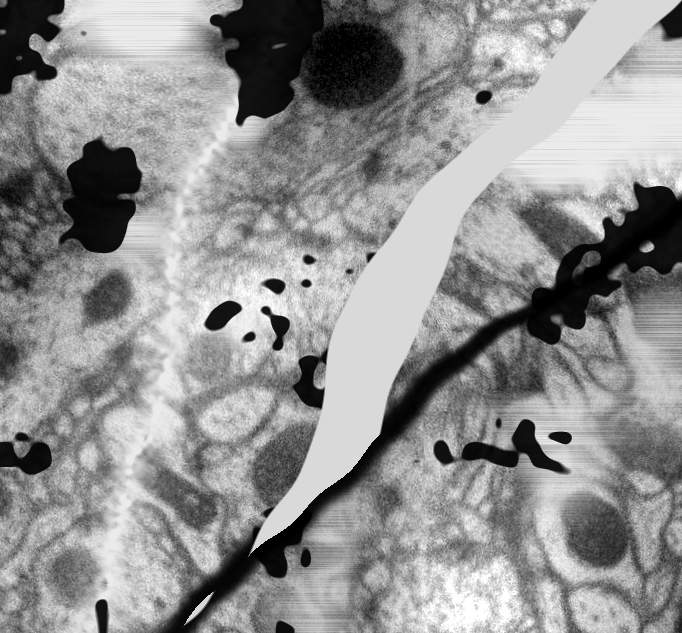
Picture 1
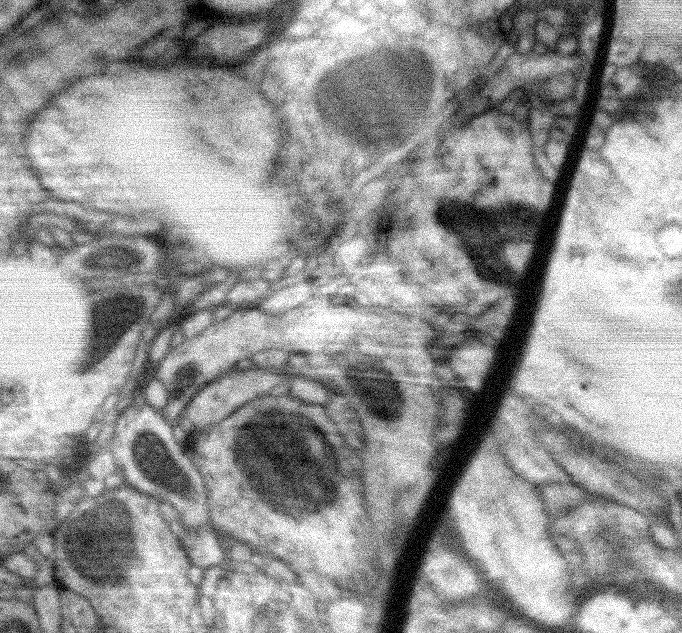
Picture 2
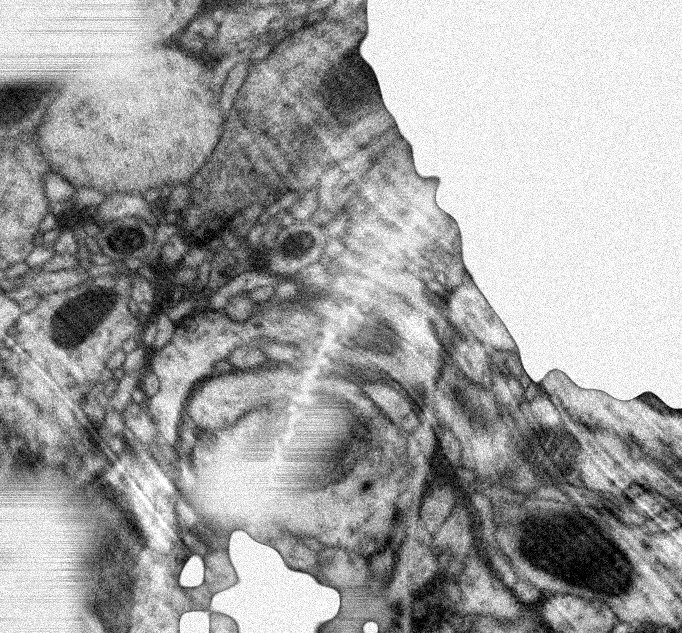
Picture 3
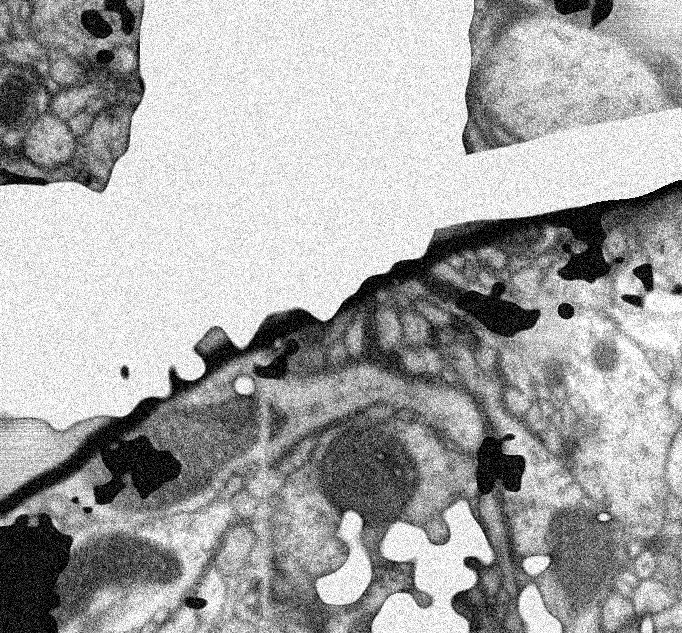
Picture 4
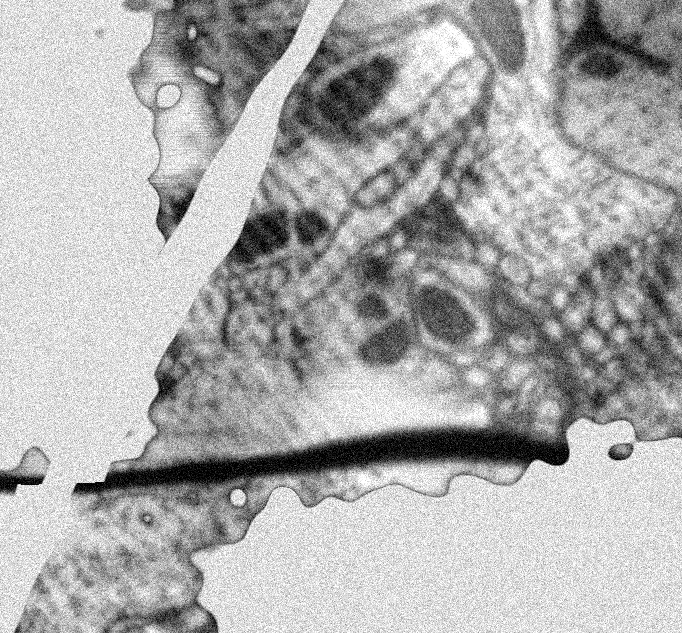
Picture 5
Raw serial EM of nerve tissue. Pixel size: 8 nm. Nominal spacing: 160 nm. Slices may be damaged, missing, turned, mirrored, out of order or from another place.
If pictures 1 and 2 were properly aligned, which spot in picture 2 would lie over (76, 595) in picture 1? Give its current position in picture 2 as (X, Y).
(98, 554)

